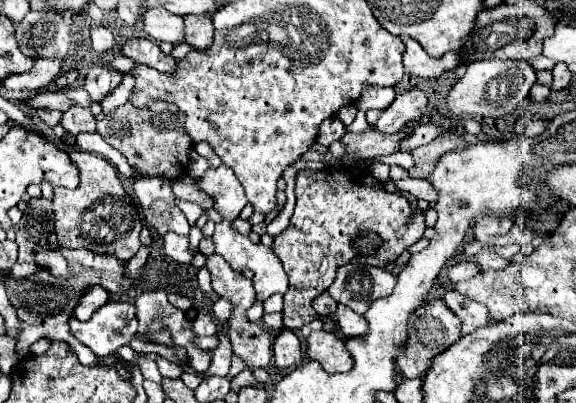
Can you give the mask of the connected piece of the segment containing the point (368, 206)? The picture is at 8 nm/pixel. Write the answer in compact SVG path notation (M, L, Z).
M359 167L321 171L303 169L297 175L295 197L297 203L289 227L273 241L273 251L289 277L289 289L283 295L281 311L283 327L287 329L283 329L273 341L273 359L281 369L301 363L299 339L293 329L301 329L303 325L317 319L311 303L335 281L339 265L351 263L351 259L357 257L357 251L365 257L375 257L377 267L383 269L385 265L393 263L407 247L419 241L425 231L425 217L421 217L421 209L409 207L407 199L399 195L385 193L373 175L369 171L361 171Z

